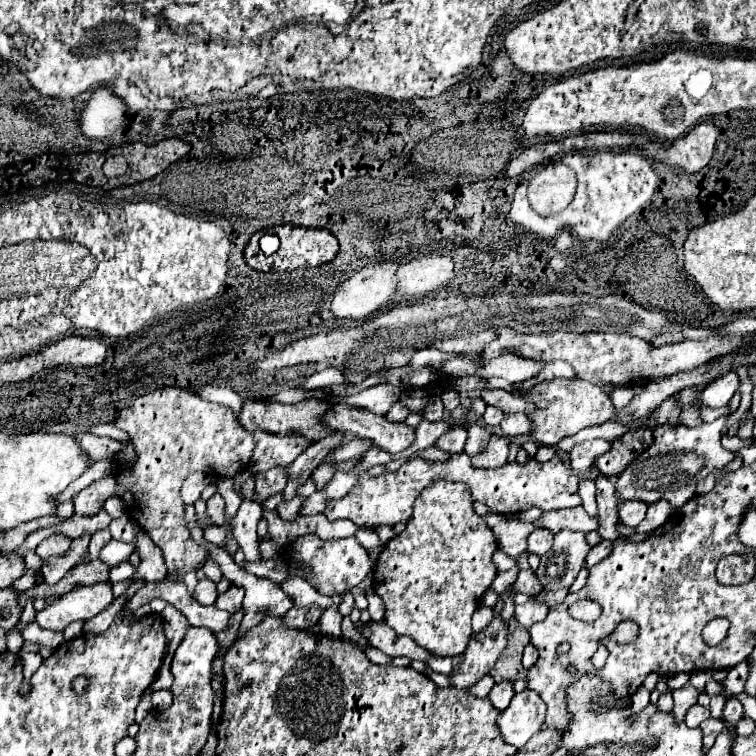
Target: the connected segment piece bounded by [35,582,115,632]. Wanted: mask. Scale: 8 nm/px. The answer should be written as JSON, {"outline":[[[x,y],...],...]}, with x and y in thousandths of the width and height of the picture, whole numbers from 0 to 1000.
{"outline":[[[128,770],[83,786],[73,799],[49,810],[46,823],[70,836],[81,836],[89,825],[102,820],[118,820],[136,810],[152,794],[144,770]]]}

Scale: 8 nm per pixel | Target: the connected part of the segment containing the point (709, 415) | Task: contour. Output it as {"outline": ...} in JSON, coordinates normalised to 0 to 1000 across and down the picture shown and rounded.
{"outline":[[[956,537],[956,540],[948,540],[948,542],[940,542],[940,540],[927,540],[927,553],[933,556],[933,558],[939,560],[946,556],[946,553],[954,553],[954,550],[964,550],[967,548],[967,542],[964,542],[964,537]]]}

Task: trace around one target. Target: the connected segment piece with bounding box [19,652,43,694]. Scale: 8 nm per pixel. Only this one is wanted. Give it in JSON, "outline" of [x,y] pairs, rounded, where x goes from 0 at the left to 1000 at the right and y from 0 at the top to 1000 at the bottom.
{"outline":[[[25,862],[25,870],[30,876],[32,902],[25,910],[28,918],[36,918],[40,913],[40,897],[49,889],[49,884],[54,881],[54,865],[52,862]]]}

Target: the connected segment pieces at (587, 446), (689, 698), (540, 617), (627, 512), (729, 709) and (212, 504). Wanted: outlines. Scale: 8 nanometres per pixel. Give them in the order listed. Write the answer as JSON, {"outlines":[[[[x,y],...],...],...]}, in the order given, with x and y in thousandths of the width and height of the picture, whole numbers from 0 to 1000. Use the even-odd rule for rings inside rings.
{"outlines":[[[[782,582],[782,585],[774,585],[769,590],[761,590],[753,601],[755,619],[766,622],[766,624],[779,622],[782,616],[787,616],[790,603],[806,598],[806,593],[808,593],[808,585],[803,585],[803,582]]],[[[909,902],[898,913],[890,913],[890,929],[893,931],[890,931],[888,944],[896,952],[896,958],[901,958],[903,950],[906,950],[906,944],[909,944],[909,939],[922,929],[922,913],[914,907],[914,902]]],[[[700,794],[697,799],[689,799],[689,802],[681,802],[681,820],[689,823],[689,828],[700,831],[705,828],[708,823],[718,823],[721,815],[724,815],[726,804],[721,799],[713,799],[713,796],[705,796]]],[[[829,661],[819,667],[819,688],[829,696],[843,696],[856,677],[856,667],[853,664],[843,664],[843,661]]],[[[967,923],[967,926],[962,926],[962,931],[959,931],[959,939],[956,939],[956,952],[964,952],[964,955],[970,955],[970,958],[975,958],[980,950],[983,950],[983,931],[978,929],[978,926],[972,926],[972,923]]],[[[284,651],[276,661],[274,661],[274,680],[276,685],[292,696],[295,693],[295,672],[298,672],[298,664],[295,664],[295,656],[290,651]]]]}

